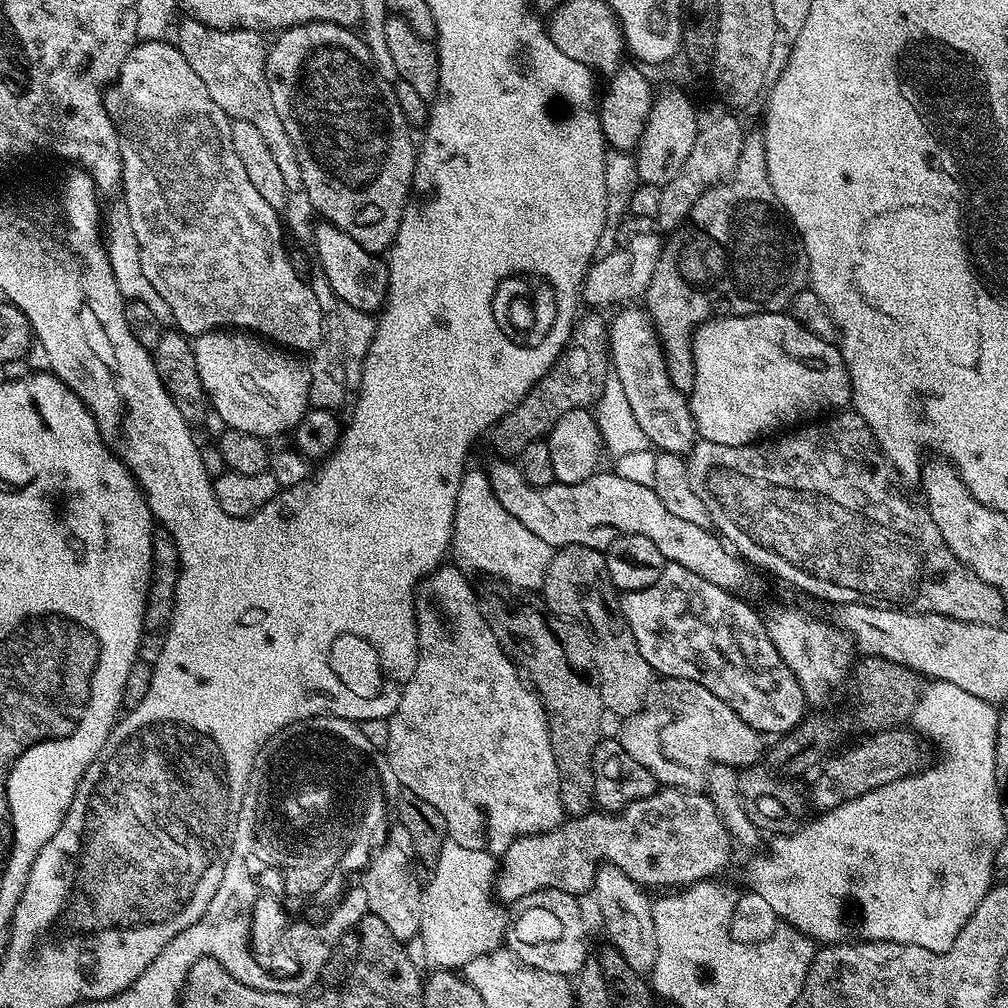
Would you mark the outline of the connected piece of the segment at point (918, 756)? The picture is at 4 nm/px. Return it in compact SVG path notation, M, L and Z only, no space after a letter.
M908 726L891 728L885 732L873 732L864 739L868 740L862 741L857 748L848 748L845 752L837 751L819 769L820 777L812 784L812 796L810 792L811 807L813 804L816 810L828 812L831 808L842 806L842 802L850 798L858 798L895 780L923 773L920 771L927 766L928 759L934 756L929 741Z

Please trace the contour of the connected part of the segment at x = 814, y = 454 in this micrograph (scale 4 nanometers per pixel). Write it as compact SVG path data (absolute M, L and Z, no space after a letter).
M840 410L819 422L742 446L722 446L697 439L686 459L693 481L702 478L712 468L723 467L746 474L746 478L763 477L777 484L800 485L801 488L816 489L833 496L838 506L846 506L846 510L864 516L878 526L895 530L908 540L908 544L912 544L912 552L916 552L916 584L912 584L912 592L908 592L908 596L900 596L895 607L906 612L942 614L958 618L958 622L1003 625L1006 606L1002 602L1002 594L998 594L990 582L982 582L982 578L978 578L978 574L966 567L954 550L942 542L942 534L938 534L938 526L934 526L927 507L916 503L910 510L900 510L896 504L896 491L902 484L896 469L882 462L883 456L864 419L854 410Z

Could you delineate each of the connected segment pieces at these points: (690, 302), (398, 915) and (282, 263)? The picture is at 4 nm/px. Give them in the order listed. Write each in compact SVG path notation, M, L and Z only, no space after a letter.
M749 131L745 135L742 154L732 175L707 188L698 202L694 202L688 219L669 236L672 237L663 245L658 266L654 266L654 278L650 278L646 311L664 350L670 382L674 382L679 392L688 394L694 386L692 335L700 325L718 316L783 312L810 280L804 244L792 220L778 202L778 194L774 194L774 186L770 182L763 131Z
M399 822L393 823L363 869L362 886L367 893L369 913L382 918L382 922L386 922L387 928L394 933L394 938L405 942L415 941L420 934L422 880L416 877L416 872L418 861L414 854L414 838L410 838L406 826Z
M167 39L146 40L137 43L135 48L130 50L126 62L122 62L120 73L115 81L108 85L103 91L104 109L108 117L112 119L112 124L118 134L118 146L120 147L120 161L122 162L122 174L120 175L120 188L122 189L122 201L129 208L129 218L134 226L134 235L138 240L138 253L141 259L143 273L146 274L147 281L162 294L170 310L175 327L179 331L195 338L201 332L214 332L217 330L247 330L261 338L267 338L277 346L283 346L293 353L310 354L319 348L320 341L324 339L324 311L320 309L318 298L314 294L311 283L304 280L296 273L296 268L292 265L292 260L288 257L288 252L284 249L284 236L286 240L286 228L282 223L281 213L262 194L258 194L258 189L250 182L250 177L246 174L246 169L242 166L238 154L234 154L234 142L230 142L230 126L232 120L210 98L210 90L194 74L194 69L186 58L182 58L179 48L175 43Z

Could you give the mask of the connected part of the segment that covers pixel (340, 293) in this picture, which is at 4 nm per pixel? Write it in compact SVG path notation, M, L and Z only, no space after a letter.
M320 222L313 227L311 247L316 247L316 260L319 271L326 274L337 301L349 304L358 310L376 314L383 309L388 296L388 265L377 253L366 250L333 224Z

